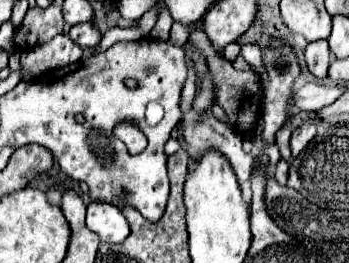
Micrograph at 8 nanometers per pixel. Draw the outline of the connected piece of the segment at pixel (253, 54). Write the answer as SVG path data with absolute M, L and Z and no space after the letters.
M242 45L242 51L240 55L256 67L256 71L260 73L260 79L262 79L262 89L266 87L266 75L264 75L264 69L262 69L262 63L260 63L260 47L258 45Z

